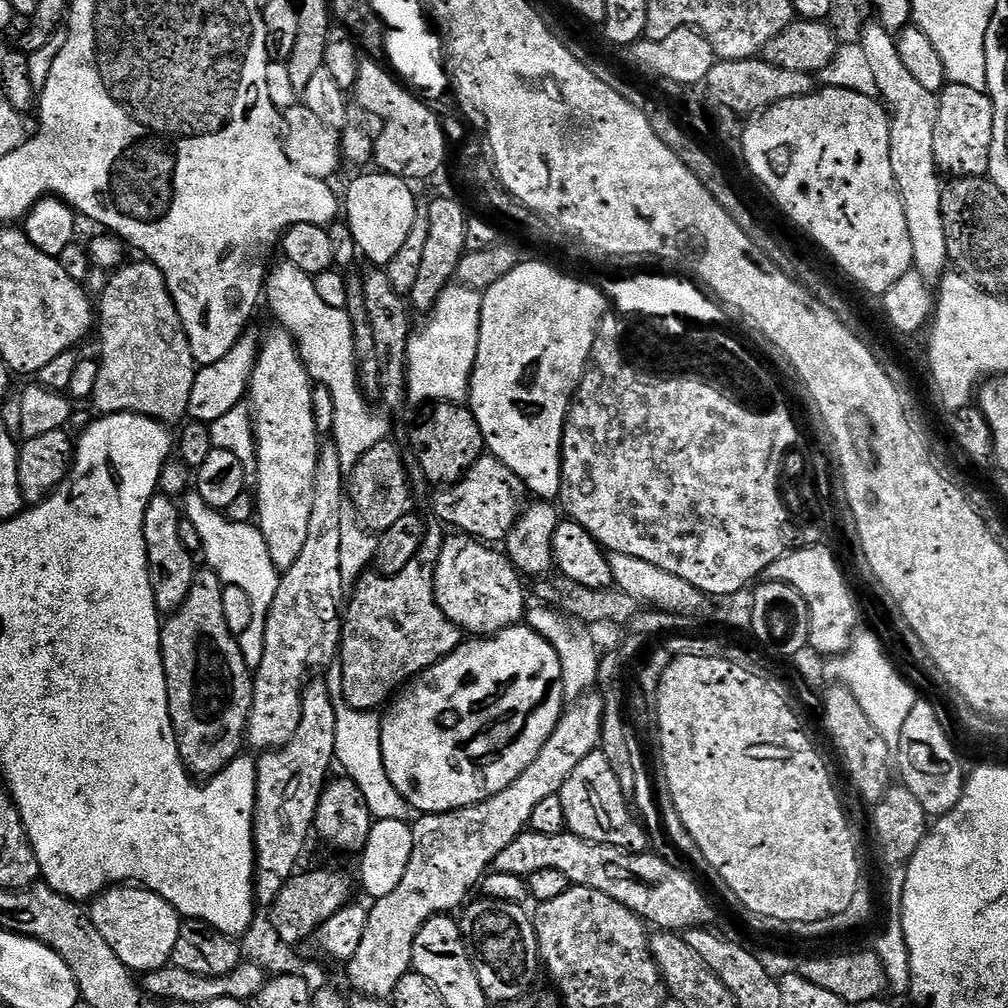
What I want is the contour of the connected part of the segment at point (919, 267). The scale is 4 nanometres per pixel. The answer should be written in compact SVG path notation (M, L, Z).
M872 22L865 27L859 44L866 50L866 58L874 70L880 96L890 113L890 166L894 170L902 206L906 210L912 267L927 282L936 282L950 268L946 230L942 226L942 176L934 158L934 130L938 126L938 106L941 101L937 93L923 88L914 74L906 70L906 62L902 62L902 54L898 54L896 41L897 37L893 33L887 32L878 22Z

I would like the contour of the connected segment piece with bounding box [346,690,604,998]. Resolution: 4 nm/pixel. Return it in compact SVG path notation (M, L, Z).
M588 691L565 707L558 726L554 726L554 734L538 750L536 761L526 766L524 773L510 782L506 790L468 808L421 815L412 824L414 850L410 854L410 866L406 866L406 874L402 874L397 888L371 905L358 954L346 964L348 980L360 996L391 997L398 982L412 968L418 930L430 918L455 913L455 908L459 909L473 895L472 887L475 889L495 865L498 854L531 825L534 809L546 798L559 796L578 762L600 748L603 717L604 699L599 691Z

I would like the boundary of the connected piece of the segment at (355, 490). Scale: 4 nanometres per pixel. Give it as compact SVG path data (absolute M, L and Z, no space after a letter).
M387 439L378 442L378 446L370 446L370 450L362 454L360 464L351 469L350 483L346 488L364 527L373 534L390 530L390 526L394 526L398 518L409 515L410 512L408 503L412 500L412 492L408 489L408 468L404 465L404 456L400 453L399 446L392 443L391 439Z

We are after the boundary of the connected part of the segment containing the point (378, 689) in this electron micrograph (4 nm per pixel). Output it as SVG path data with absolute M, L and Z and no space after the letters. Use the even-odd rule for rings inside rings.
M429 519L424 533L424 544L410 562L410 566L406 566L406 570L399 572L395 578L369 579L368 589L360 586L351 593L342 616L338 663L342 666L344 697L356 710L376 712L383 709L405 685L430 666L444 660L462 643L462 630L457 624L450 622L446 614L442 614L434 594L434 574L445 539L446 532L440 521Z

